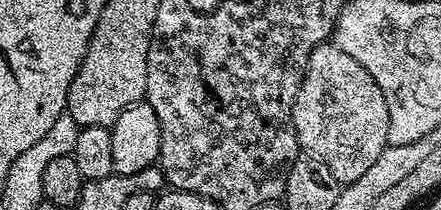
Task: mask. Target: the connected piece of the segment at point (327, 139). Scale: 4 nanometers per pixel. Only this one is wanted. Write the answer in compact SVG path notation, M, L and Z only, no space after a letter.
M332 41L319 43L310 53L304 80L292 106L292 124L301 152L318 157L318 161L322 161L322 165L334 173L341 185L358 181L358 177L362 177L362 173L366 173L374 161L378 161L378 153L389 146L388 134L392 128L386 97L382 97L378 81L374 81L374 77L370 77L370 73L366 73L366 69L362 69L354 57L350 57L350 53L342 53L342 49Z

